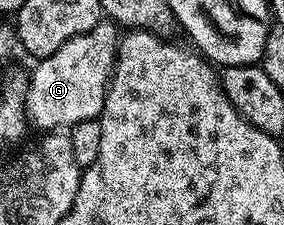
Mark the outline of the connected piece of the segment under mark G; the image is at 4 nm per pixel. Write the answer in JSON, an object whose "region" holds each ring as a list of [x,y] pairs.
{"region":[[[101,21],[94,29],[78,37],[70,37],[62,49],[50,53],[50,57],[35,64],[32,76],[27,76],[28,92],[24,98],[24,111],[28,114],[29,124],[33,128],[41,127],[41,132],[52,133],[57,129],[71,129],[76,123],[87,119],[99,119],[104,108],[104,94],[108,91],[108,81],[112,78],[112,67],[116,63],[116,45],[118,31],[111,22]]]}

